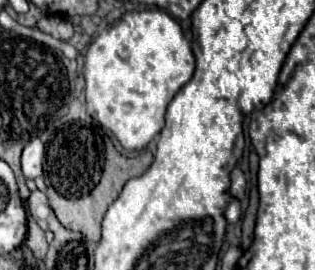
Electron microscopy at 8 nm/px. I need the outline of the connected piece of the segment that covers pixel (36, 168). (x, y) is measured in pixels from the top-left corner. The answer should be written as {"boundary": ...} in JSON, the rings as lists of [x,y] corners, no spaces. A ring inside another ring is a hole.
{"boundary":[[[39,137],[31,139],[21,155],[21,167],[23,167],[23,175],[25,177],[39,177],[43,173],[43,157],[45,157],[45,147],[43,141]]]}

